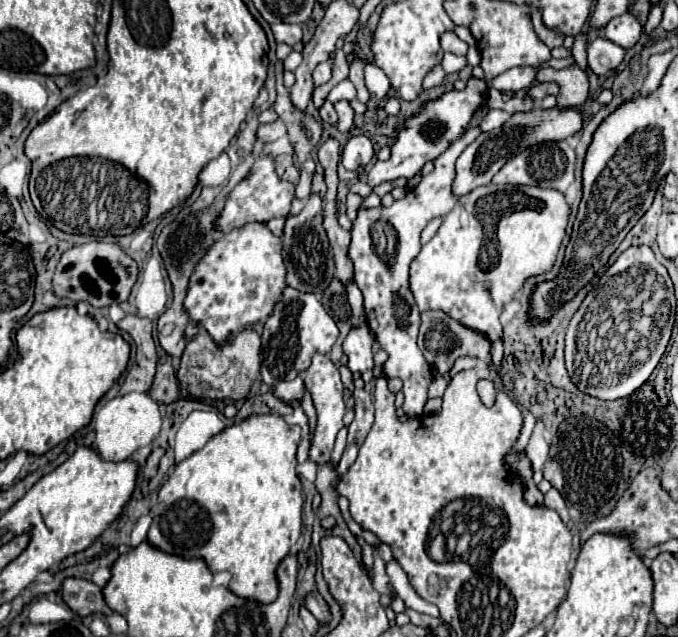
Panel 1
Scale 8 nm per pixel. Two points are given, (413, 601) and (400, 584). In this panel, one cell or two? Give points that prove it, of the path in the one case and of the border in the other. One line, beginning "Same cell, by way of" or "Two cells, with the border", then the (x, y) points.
Same cell, by way of (408, 592)

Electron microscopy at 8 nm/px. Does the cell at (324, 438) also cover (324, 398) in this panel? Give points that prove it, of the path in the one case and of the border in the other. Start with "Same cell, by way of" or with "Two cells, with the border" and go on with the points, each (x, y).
Same cell, by way of (329, 436)

